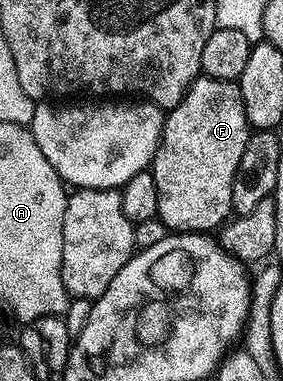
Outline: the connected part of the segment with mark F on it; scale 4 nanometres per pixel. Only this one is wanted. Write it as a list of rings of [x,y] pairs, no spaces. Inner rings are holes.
[[[204,75],[196,77],[189,84],[181,102],[165,113],[165,126],[153,156],[151,172],[159,191],[157,217],[170,231],[208,234],[213,231],[209,229],[216,230],[226,224],[227,218],[233,213],[231,183],[235,183],[235,171],[239,167],[239,158],[243,156],[243,147],[247,147],[250,132],[241,86],[236,81],[211,79]]]

